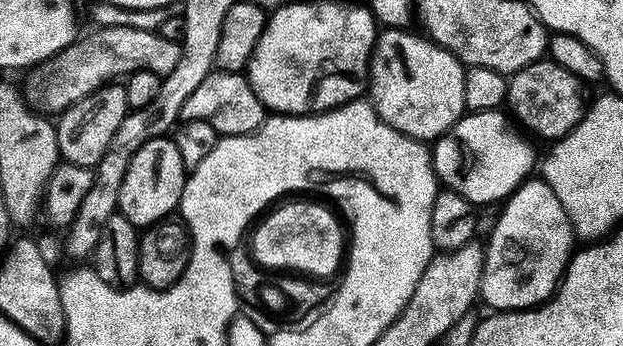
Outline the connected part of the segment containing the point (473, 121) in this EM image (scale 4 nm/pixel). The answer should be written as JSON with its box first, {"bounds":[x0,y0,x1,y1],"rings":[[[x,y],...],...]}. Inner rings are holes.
{"bounds":[433,109,534,208],"rings":[[[501,109],[467,113],[443,138],[433,143],[434,172],[445,189],[464,196],[475,208],[490,206],[493,202],[505,203],[510,195],[517,194],[522,183],[533,175],[530,173],[534,170],[534,150],[530,147],[529,140],[531,141]]]}

